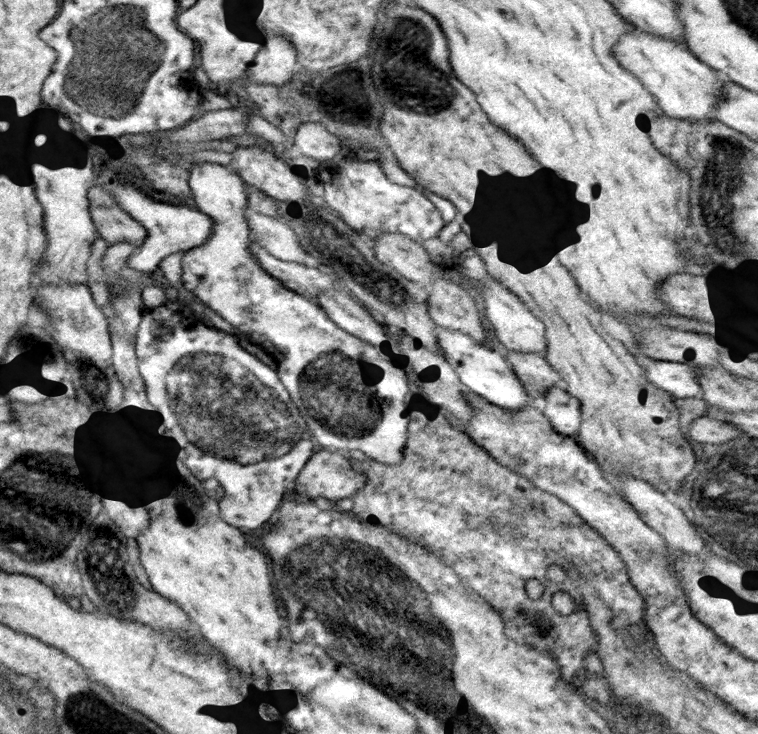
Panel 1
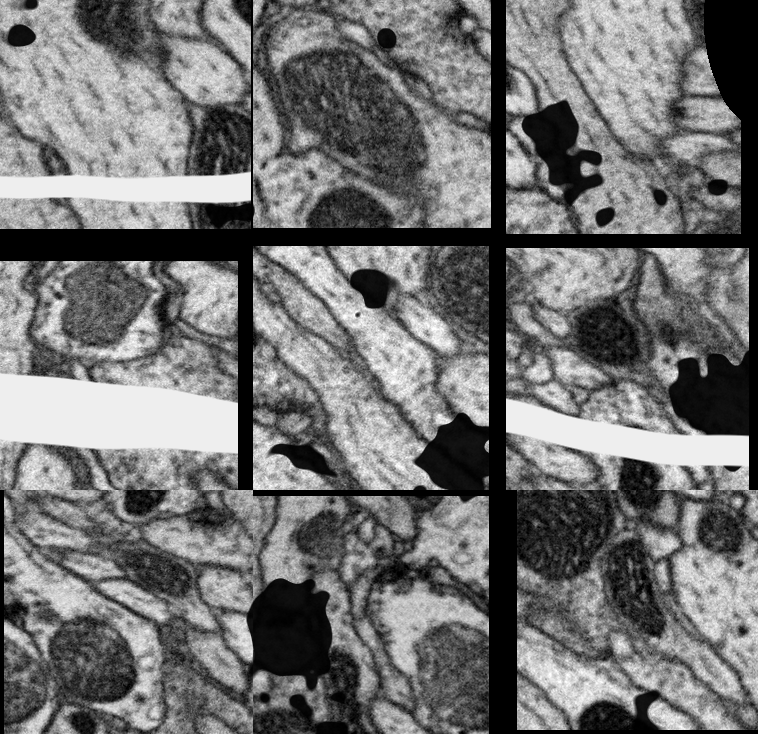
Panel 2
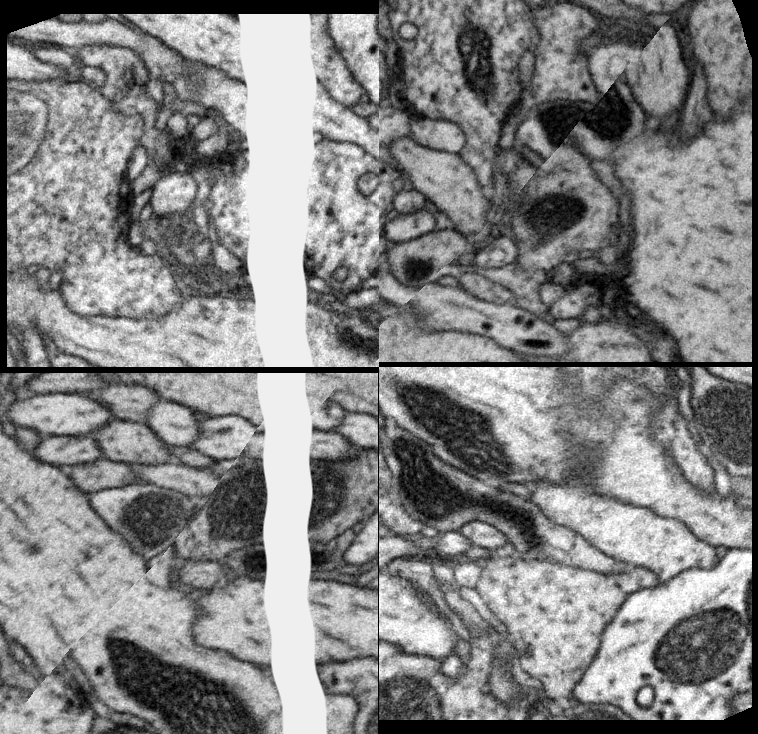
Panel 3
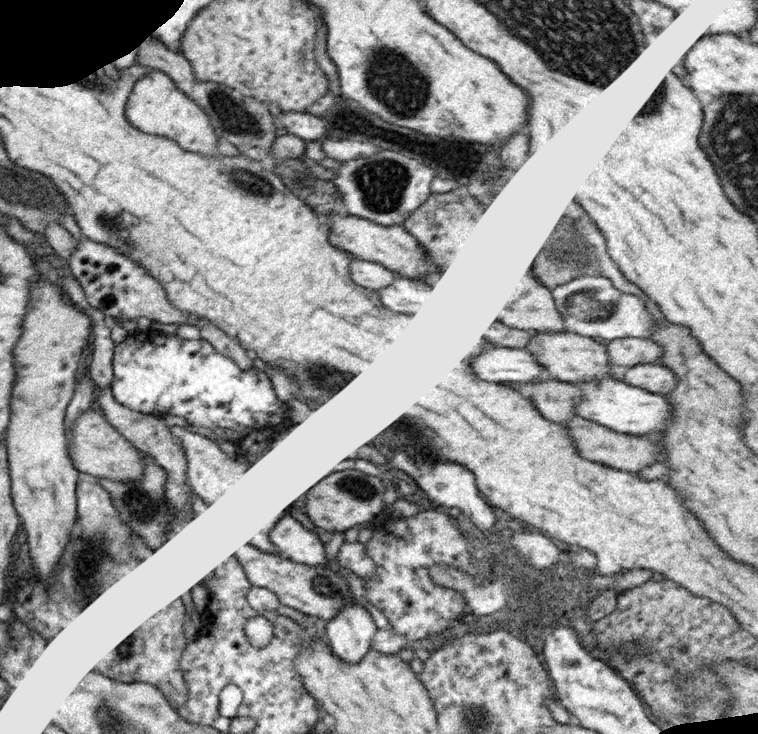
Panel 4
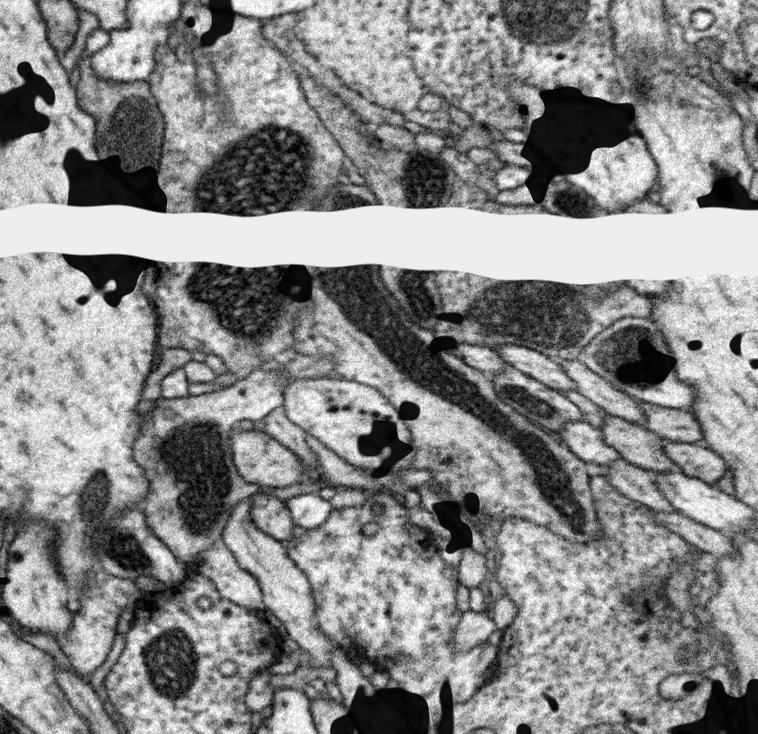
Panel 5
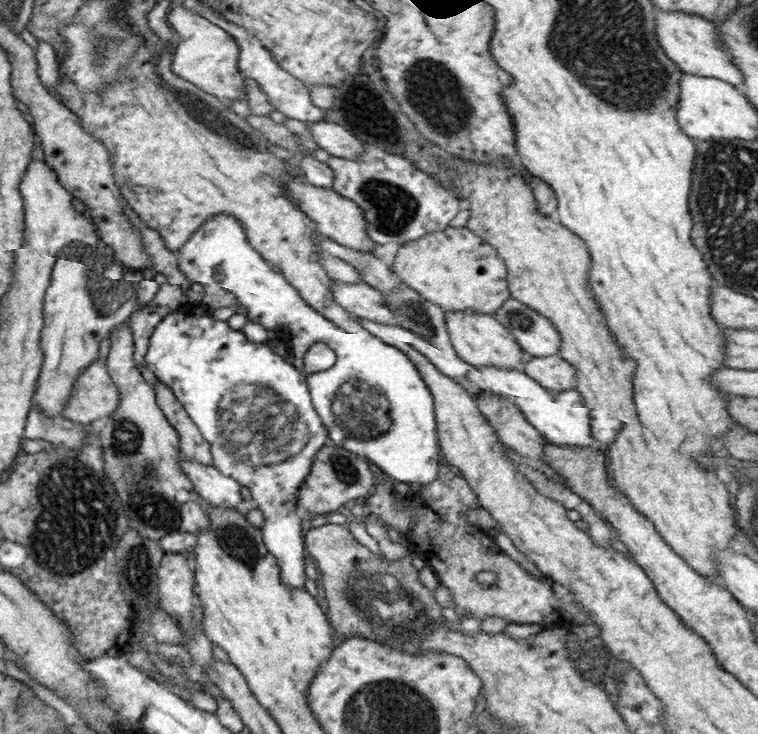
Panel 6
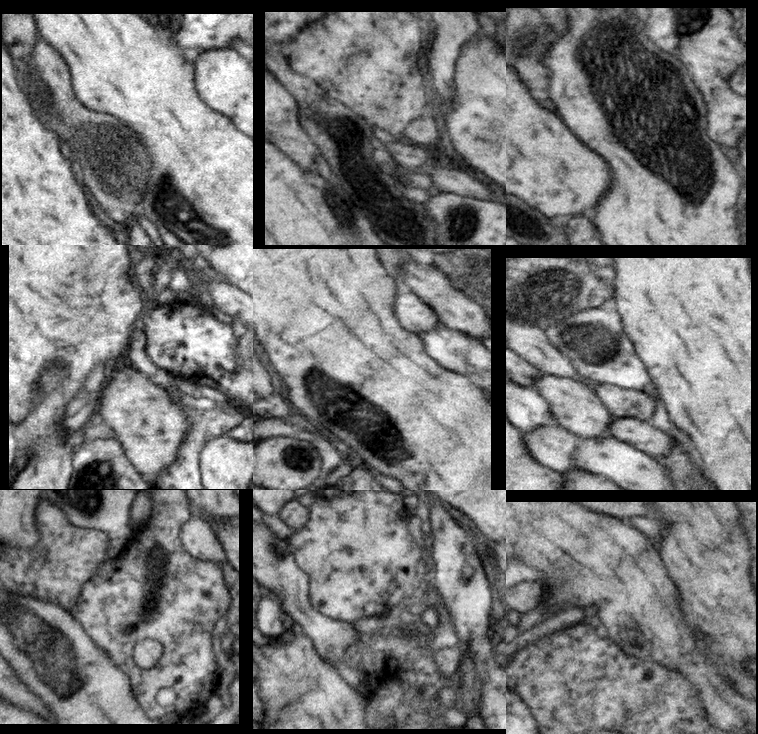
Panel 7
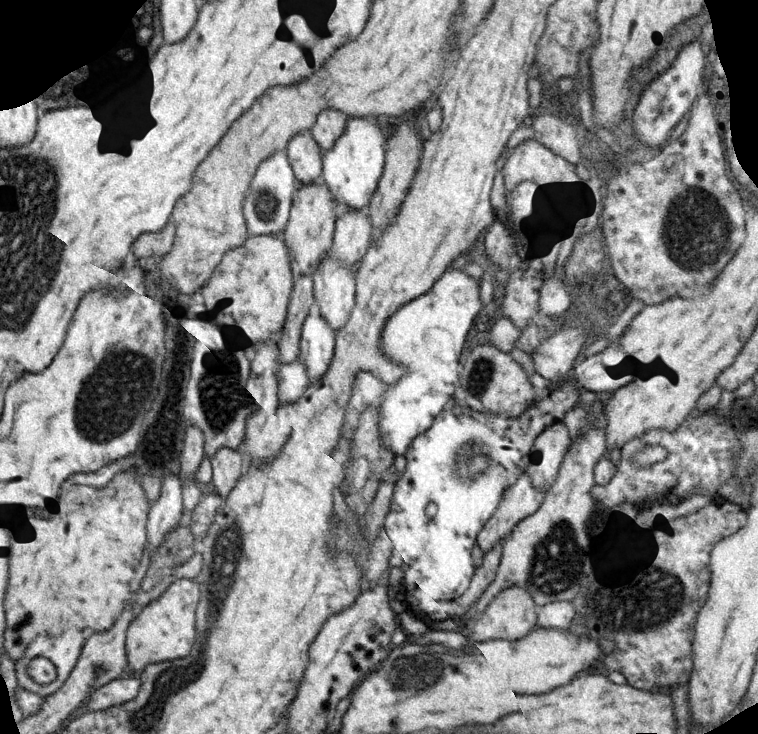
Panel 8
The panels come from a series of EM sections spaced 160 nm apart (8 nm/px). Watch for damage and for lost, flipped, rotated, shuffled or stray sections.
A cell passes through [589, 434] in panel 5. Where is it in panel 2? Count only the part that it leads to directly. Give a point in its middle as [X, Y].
[122, 591]

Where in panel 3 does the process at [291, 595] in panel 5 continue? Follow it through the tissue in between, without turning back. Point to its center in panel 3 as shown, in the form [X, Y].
[454, 188]

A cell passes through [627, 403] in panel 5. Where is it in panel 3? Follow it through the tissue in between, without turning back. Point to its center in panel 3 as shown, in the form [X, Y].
[190, 482]

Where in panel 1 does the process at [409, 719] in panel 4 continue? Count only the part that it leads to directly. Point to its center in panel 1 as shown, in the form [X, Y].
[191, 555]

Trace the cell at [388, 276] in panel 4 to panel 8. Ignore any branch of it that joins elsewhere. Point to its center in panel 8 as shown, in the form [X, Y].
[293, 378]

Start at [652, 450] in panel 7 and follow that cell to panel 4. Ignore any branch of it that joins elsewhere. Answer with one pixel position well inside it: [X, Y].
[656, 379]

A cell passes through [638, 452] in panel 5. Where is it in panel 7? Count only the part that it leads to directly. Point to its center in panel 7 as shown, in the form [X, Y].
[576, 407]

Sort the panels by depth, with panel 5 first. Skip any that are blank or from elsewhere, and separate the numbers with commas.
5, 3, 7, 4, 8, 6, 2, 1

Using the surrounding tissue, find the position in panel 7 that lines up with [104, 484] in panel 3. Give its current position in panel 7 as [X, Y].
[645, 394]

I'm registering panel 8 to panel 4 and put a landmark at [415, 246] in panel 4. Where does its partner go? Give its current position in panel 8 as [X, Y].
[264, 316]

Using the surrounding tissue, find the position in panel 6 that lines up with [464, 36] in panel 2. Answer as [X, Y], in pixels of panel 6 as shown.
[498, 534]

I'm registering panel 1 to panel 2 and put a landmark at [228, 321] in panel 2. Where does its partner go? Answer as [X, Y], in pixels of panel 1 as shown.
[242, 80]

